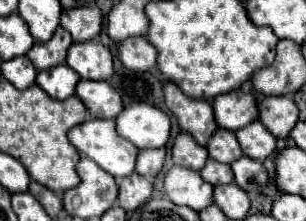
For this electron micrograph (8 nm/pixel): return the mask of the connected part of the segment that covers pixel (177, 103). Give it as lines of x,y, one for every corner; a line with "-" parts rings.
174,83
164,85
164,101
166,107
178,119
178,125
184,133
192,135
194,141
206,145
210,135
216,131
216,121
212,113
212,105
204,99
186,97

